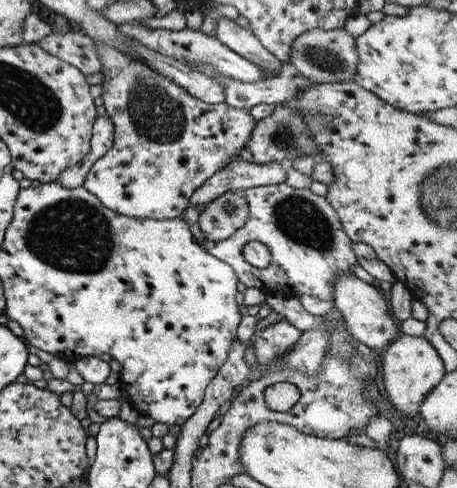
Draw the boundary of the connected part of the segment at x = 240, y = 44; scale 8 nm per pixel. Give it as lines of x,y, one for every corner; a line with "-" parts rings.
219,17
215,22
214,38
250,63
256,64
256,67
262,68
269,76
275,76
281,70
281,60
260,46
255,36
248,29
237,25
234,20

